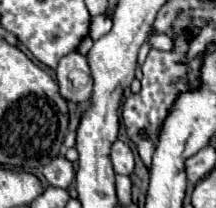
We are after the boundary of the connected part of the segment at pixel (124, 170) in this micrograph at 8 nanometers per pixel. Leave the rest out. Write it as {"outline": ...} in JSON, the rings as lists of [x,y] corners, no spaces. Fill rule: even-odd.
{"outline":[[[114,141],[112,151],[110,151],[110,159],[112,159],[114,173],[120,173],[120,175],[130,175],[132,173],[132,169],[134,169],[134,155],[132,155],[132,149],[126,143]]]}

